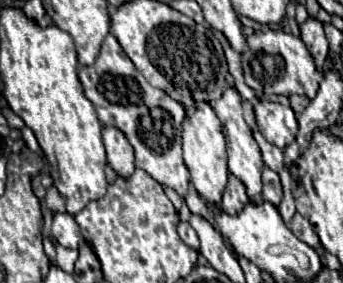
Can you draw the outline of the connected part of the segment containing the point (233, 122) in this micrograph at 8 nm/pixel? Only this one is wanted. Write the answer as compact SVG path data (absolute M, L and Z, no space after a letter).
M229 86L223 96L215 102L215 114L223 124L223 134L227 140L227 158L229 158L229 170L231 174L239 176L239 180L243 180L247 194L251 200L263 200L261 198L261 168L263 168L263 160L261 160L261 150L251 134L251 128L245 124L243 120L243 108L241 108L241 96L239 92Z

